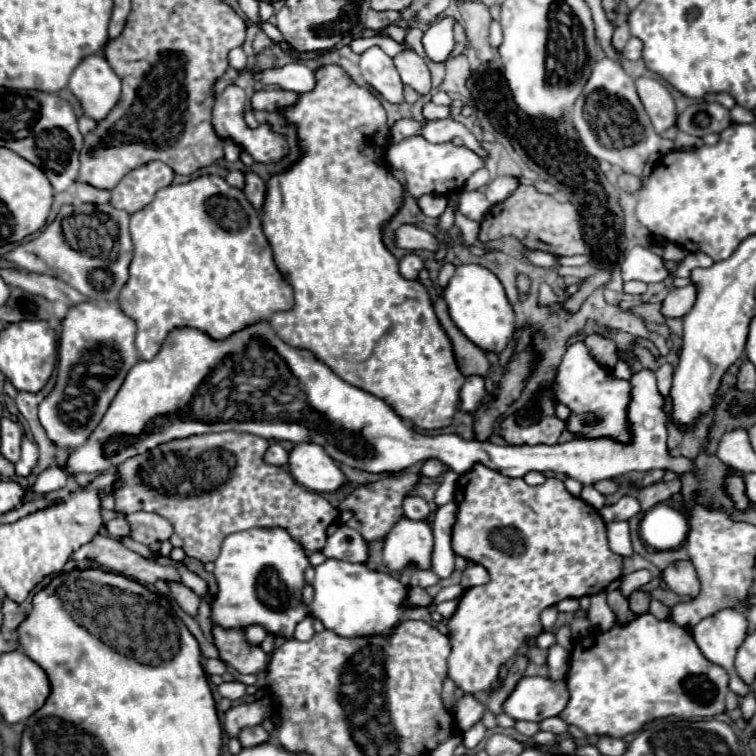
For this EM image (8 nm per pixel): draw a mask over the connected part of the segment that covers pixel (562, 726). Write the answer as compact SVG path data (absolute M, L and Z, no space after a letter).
M557 716L555 718L545 718L543 722L539 722L539 728L547 730L547 732L553 732L557 736L561 736L561 734L567 732L567 724L561 718L557 718Z

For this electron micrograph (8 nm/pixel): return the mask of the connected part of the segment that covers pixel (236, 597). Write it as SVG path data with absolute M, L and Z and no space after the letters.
M251 528L231 534L223 540L221 554L215 560L215 578L219 592L213 608L213 620L221 620L223 628L261 624L275 636L293 638L293 630L299 620L309 614L309 608L301 602L303 572L309 566L307 554L285 530L281 528Z

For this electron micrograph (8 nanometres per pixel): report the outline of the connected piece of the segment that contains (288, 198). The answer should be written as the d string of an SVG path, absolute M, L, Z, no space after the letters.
M325 64L325 66L319 66L315 70L315 88L311 92L299 94L299 98L293 106L281 108L279 112L297 130L297 144L301 148L301 158L293 166L289 166L287 170L283 170L281 174L273 174L267 180L267 194L265 194L265 202L263 202L263 210L261 210L263 232L265 232L265 236L267 236L267 240L273 248L275 262L279 264L281 272L289 278L289 282L295 290L293 308L287 310L287 312L279 312L279 314L271 316L269 322L271 322L273 330L279 334L279 338L283 342L287 342L291 346L311 350L323 364L327 364L347 384L357 386L357 388L385 400L403 420L409 420L423 430L437 430L437 428L449 426L453 422L453 416L455 416L455 410L457 410L457 404L459 404L459 390L465 382L465 376L459 372L459 368L455 364L451 342L449 342L447 334L443 332L443 328L441 328L441 324L439 324L435 312L433 312L433 304L429 300L429 294L427 294L425 286L419 280L407 280L399 274L399 260L385 248L385 242L383 242L383 226L403 206L403 192L405 192L401 182L391 174L387 162L383 162L383 154L387 152L387 146L389 146L389 140L391 140L385 108L367 88L357 86L339 64Z

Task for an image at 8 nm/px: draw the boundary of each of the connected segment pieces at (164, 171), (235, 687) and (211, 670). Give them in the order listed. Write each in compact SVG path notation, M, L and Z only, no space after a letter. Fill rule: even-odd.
M149 162L137 170L131 170L121 178L121 182L111 190L111 204L129 214L149 206L159 188L169 186L173 180L173 170L163 162Z
M223 682L219 684L217 690L223 698L229 698L229 700L239 700L245 696L245 684L241 682Z
M217 658L203 660L203 668L205 668L207 674L223 674L227 670L227 666L221 660L217 660Z

